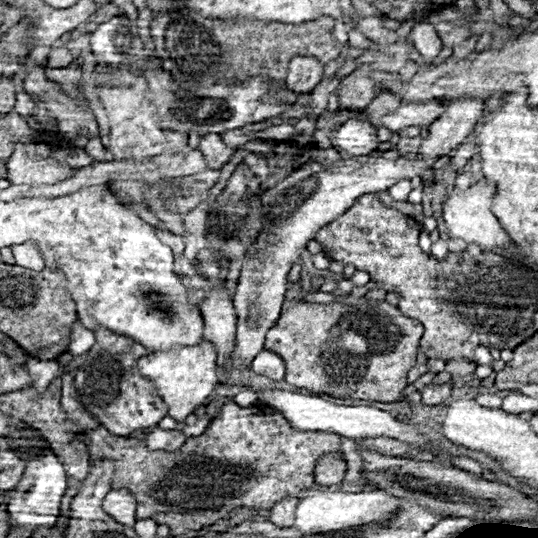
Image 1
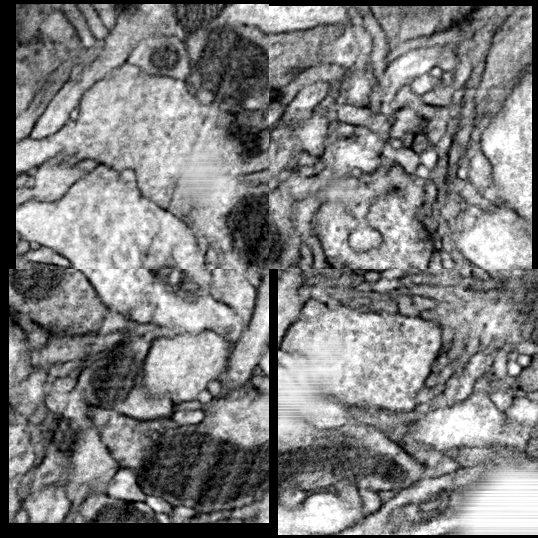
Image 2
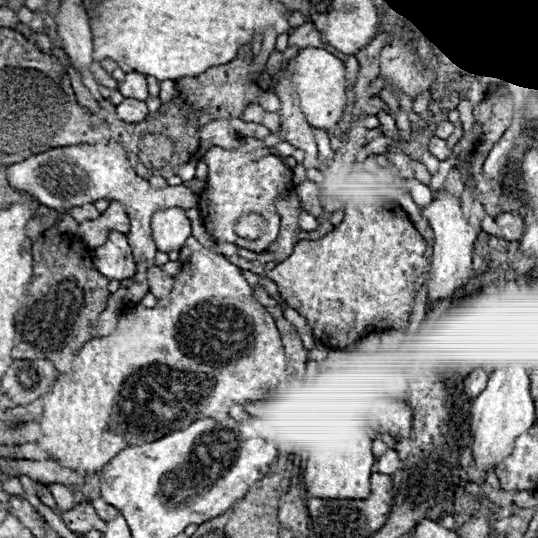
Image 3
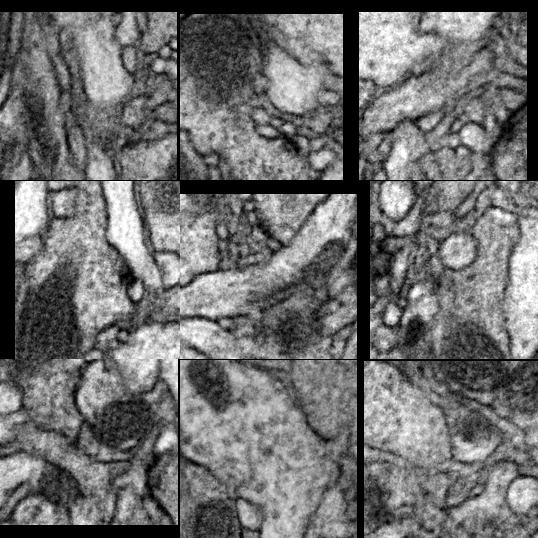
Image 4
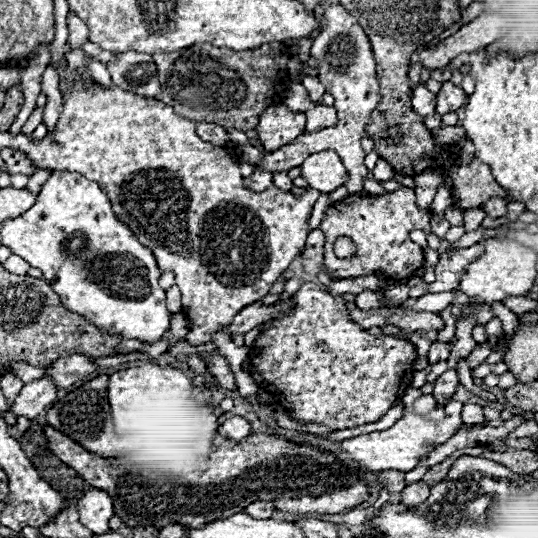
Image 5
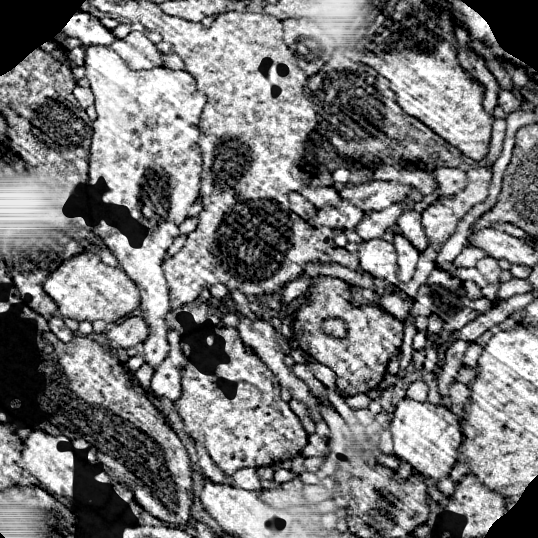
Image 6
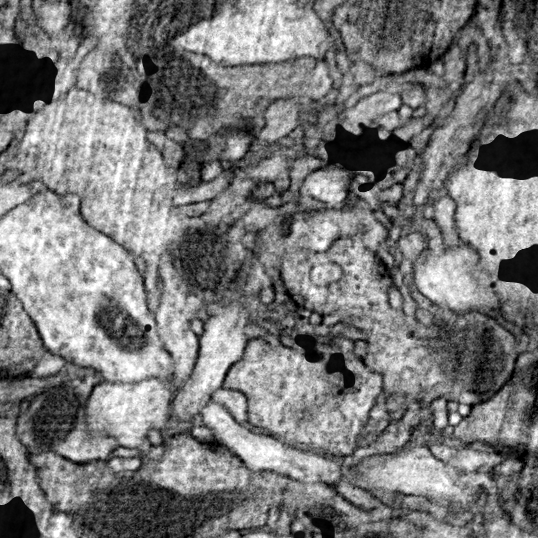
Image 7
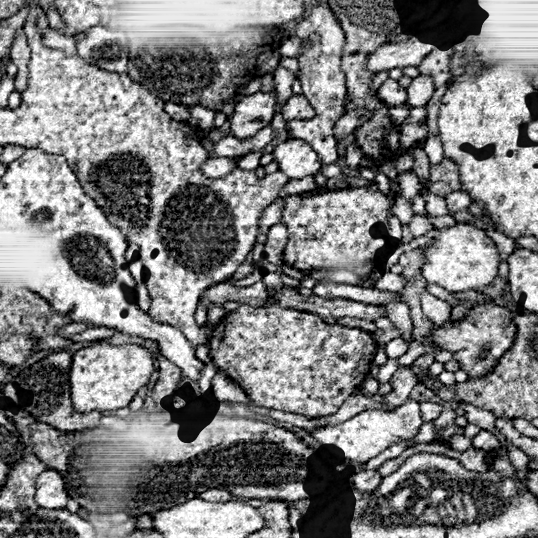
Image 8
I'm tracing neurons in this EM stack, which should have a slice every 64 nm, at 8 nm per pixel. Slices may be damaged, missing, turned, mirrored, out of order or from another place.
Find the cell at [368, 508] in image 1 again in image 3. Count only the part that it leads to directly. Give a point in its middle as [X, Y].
[499, 414]

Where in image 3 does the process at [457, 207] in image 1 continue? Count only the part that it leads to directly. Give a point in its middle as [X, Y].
[321, 78]

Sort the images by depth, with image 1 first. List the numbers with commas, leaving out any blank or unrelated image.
1, 4, 7, 2, 6, 8, 5, 3

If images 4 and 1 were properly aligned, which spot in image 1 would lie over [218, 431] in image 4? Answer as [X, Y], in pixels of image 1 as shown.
[109, 292]

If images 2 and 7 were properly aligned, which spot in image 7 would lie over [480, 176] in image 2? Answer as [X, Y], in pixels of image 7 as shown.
[444, 216]

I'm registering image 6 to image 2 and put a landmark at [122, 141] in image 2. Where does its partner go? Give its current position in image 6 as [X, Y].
[220, 73]

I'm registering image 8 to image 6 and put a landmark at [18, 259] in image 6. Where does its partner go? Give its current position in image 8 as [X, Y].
[38, 402]

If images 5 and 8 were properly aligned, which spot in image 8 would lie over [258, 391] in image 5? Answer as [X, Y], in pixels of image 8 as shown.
[216, 376]

